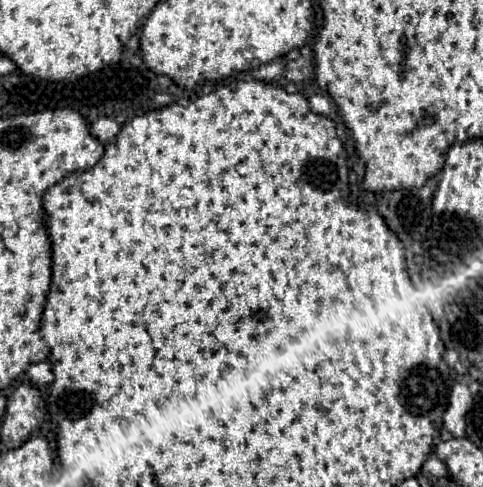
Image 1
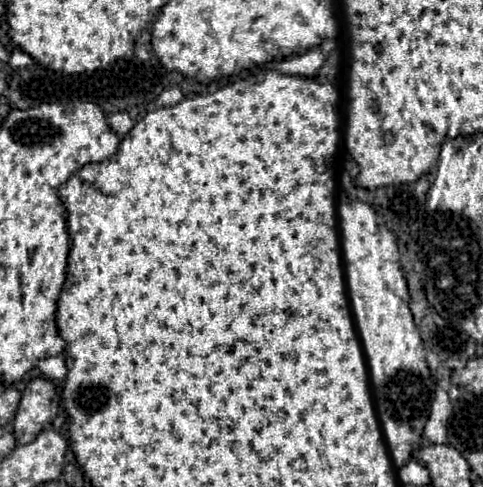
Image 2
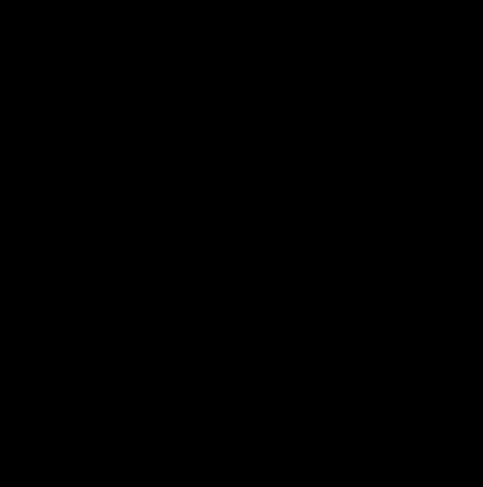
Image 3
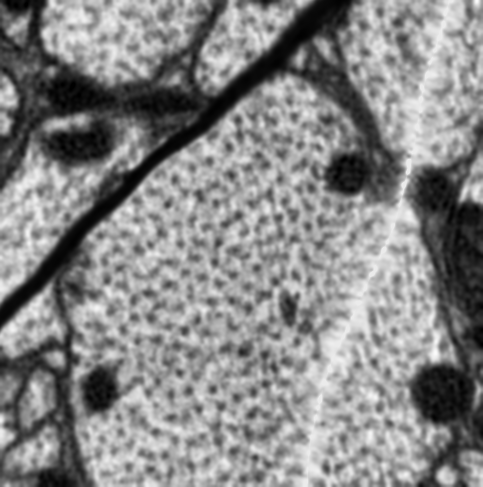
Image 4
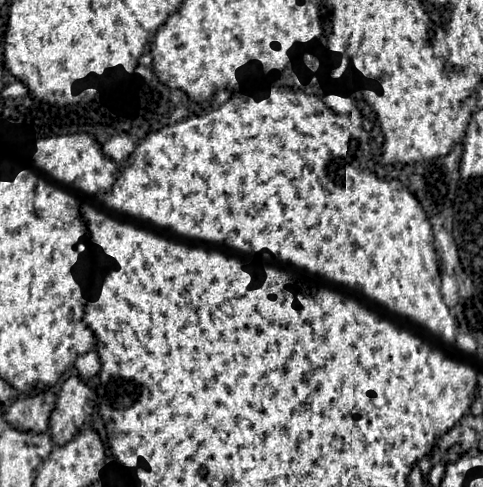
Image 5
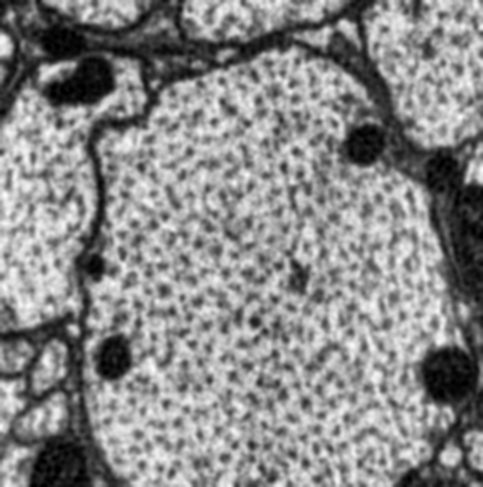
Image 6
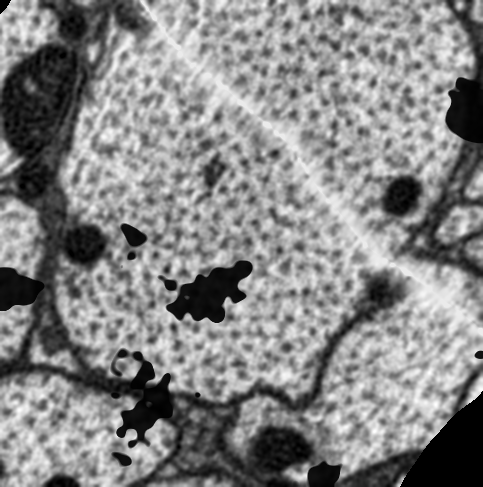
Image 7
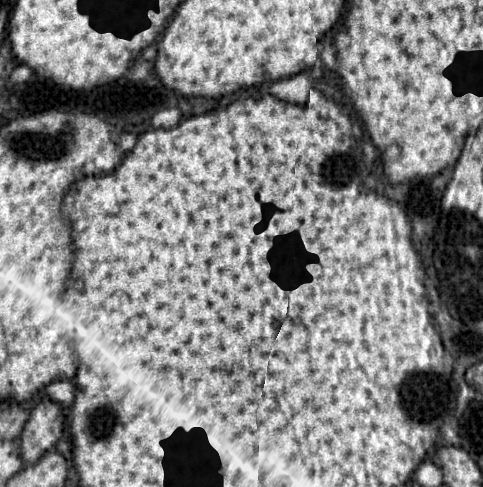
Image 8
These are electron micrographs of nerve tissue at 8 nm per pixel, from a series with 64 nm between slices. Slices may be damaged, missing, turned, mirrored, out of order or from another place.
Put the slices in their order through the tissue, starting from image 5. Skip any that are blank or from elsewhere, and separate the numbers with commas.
5, 1, 2, 8, 4, 6, 7

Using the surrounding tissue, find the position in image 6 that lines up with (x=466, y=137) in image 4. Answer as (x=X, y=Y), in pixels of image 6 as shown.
(x=471, y=120)

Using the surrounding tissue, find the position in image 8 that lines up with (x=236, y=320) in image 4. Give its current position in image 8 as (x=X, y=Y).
(x=228, y=340)

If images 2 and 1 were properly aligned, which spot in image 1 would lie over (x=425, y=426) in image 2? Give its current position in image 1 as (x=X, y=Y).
(x=446, y=420)

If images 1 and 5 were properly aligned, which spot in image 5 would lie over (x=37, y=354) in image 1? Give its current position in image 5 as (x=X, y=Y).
(x=86, y=342)

